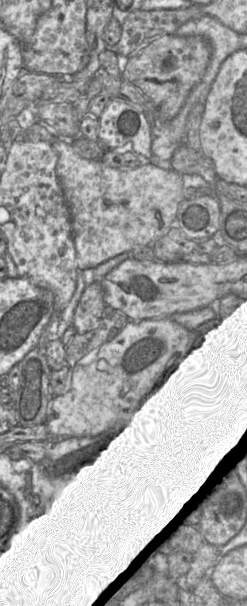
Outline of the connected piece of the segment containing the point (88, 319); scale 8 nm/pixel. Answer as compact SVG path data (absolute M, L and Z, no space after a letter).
M101 282L87 285L74 313L73 326L77 333L83 334L94 328L103 317L105 307Z

